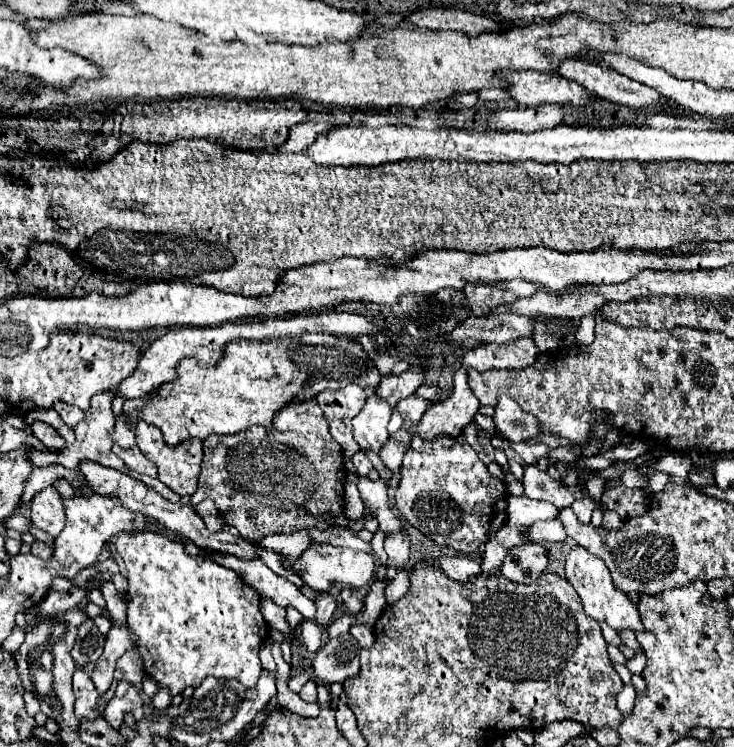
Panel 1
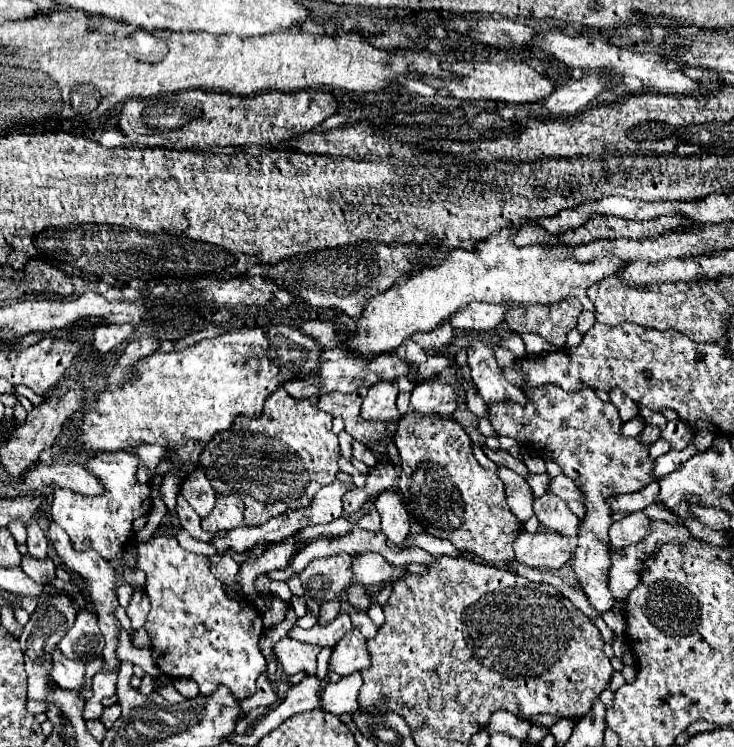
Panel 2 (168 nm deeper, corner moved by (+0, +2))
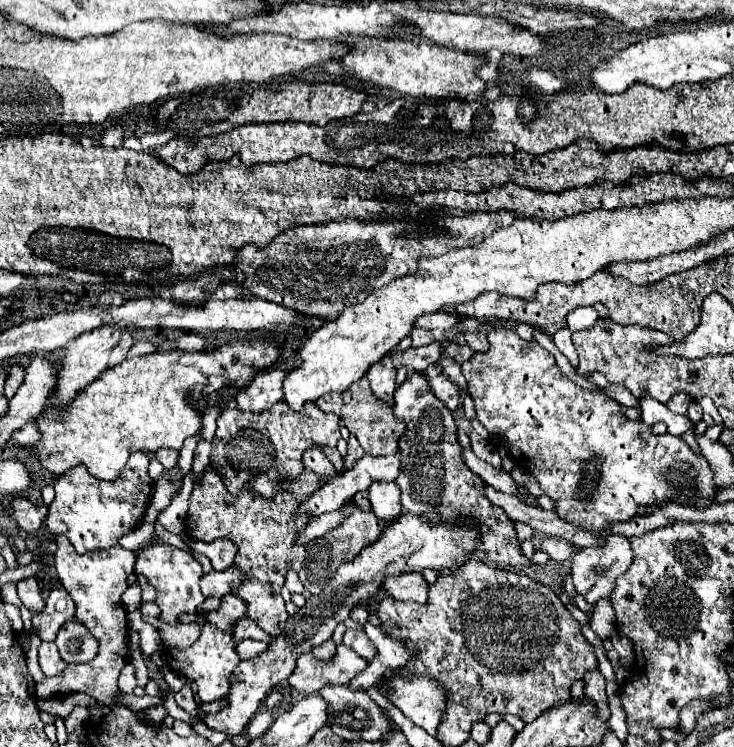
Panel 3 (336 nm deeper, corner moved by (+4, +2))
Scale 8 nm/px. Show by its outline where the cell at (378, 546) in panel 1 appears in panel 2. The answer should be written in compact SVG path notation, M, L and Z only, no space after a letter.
M370 509L370 511L366 511L366 515L358 517L356 523L362 529L380 529L380 515L375 509Z

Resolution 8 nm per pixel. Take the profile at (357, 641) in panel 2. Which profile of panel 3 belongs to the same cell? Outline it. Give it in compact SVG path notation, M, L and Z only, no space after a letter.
M348 629L344 633L344 641L342 641L346 647L350 647L352 651L356 651L366 663L370 663L376 655L376 647L374 643L368 639L368 635L364 633L364 629Z

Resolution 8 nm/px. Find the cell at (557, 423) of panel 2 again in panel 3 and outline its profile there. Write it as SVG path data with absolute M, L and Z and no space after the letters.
M492 331L488 333L488 343L490 349L486 353L474 355L462 363L468 393L476 407L476 419L490 435L496 435L506 443L509 453L522 467L532 471L544 495L556 501L558 515L564 521L586 529L592 535L602 535L610 525L630 521L640 505L662 503L668 499L692 503L704 497L710 499L718 493L706 459L690 451L682 437L670 433L654 435L646 423L626 419L620 413L618 403L604 391L580 389L562 375L554 357L538 343L520 339L516 331Z

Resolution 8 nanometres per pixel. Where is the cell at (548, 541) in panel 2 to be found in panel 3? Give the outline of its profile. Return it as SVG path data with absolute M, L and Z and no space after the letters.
M546 537L540 543L540 549L554 561L554 563L564 563L572 555L572 545L566 543L566 539L560 537Z

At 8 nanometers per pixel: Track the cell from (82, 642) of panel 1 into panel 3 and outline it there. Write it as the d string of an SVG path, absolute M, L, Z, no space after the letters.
M66 621L56 637L58 651L68 663L88 663L98 653L98 639L86 629L84 623Z

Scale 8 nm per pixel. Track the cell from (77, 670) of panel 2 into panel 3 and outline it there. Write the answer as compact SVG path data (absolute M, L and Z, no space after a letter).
M42 643L38 647L38 661L46 677L56 677L68 667L68 663L60 657L56 649L56 643Z

